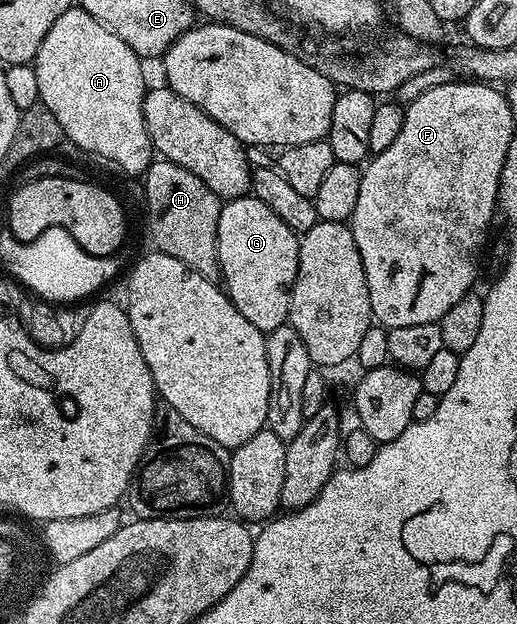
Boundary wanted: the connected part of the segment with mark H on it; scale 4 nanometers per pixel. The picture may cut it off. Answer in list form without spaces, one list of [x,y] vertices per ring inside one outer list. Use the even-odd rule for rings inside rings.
[[[154,160],[143,175],[145,181],[145,206],[149,209],[149,234],[160,253],[183,260],[187,268],[199,272],[207,280],[217,282],[221,277],[217,229],[223,202],[195,172],[179,168],[179,164]]]

